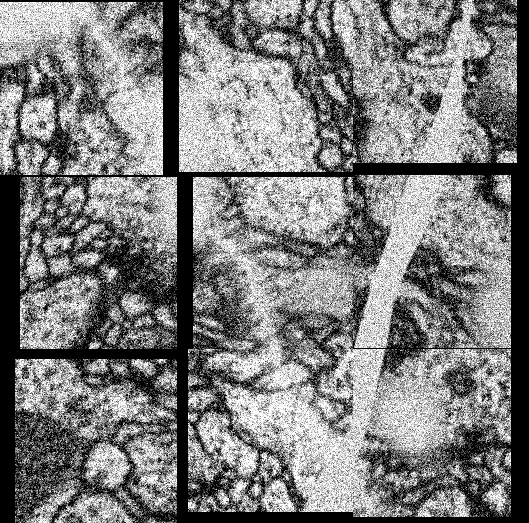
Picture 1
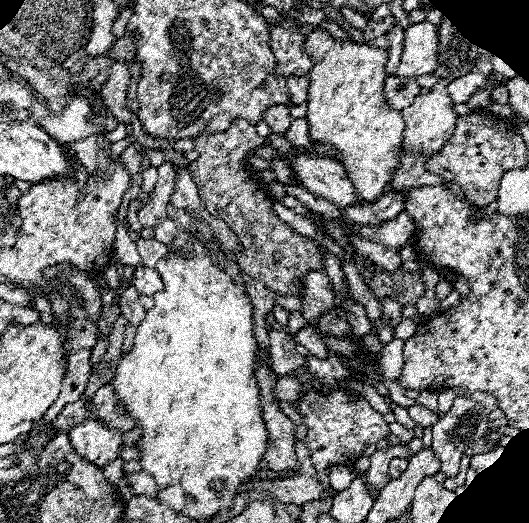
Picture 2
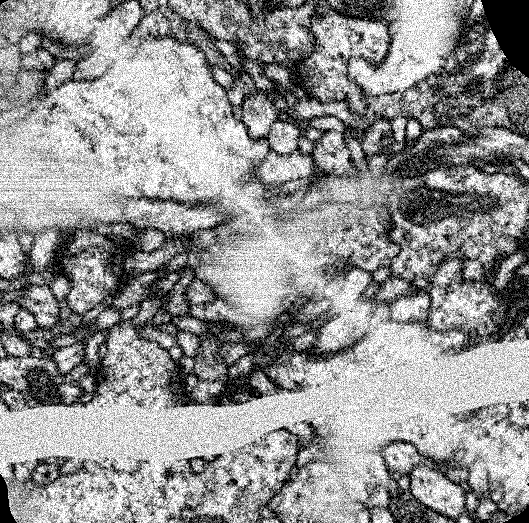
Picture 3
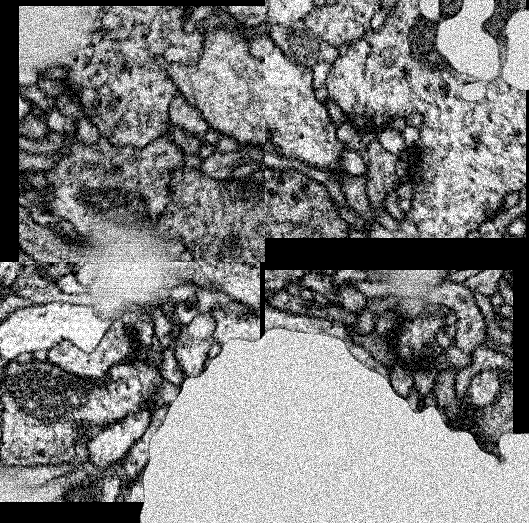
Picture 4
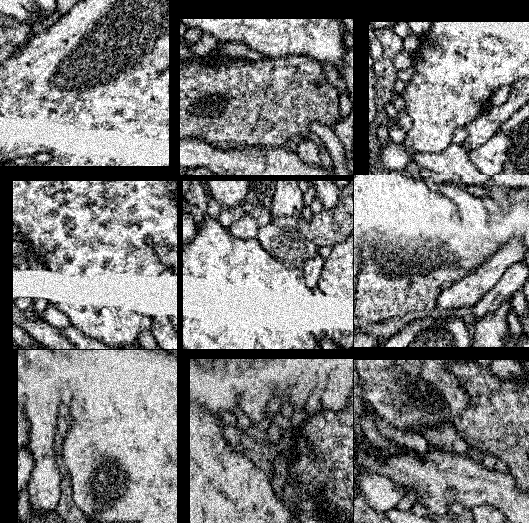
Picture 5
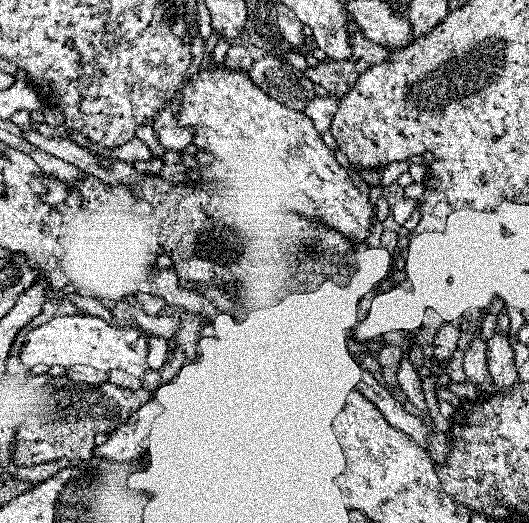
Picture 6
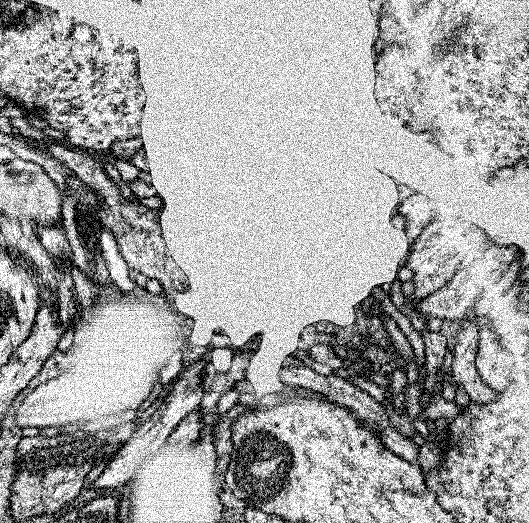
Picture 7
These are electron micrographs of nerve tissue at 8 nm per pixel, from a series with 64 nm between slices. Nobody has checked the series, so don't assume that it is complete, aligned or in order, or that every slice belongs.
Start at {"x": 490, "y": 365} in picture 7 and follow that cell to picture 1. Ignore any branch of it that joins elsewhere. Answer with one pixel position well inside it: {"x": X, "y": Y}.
{"x": 38, "y": 121}

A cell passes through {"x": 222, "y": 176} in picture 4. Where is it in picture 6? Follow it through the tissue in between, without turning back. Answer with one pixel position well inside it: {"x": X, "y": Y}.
{"x": 177, "y": 173}

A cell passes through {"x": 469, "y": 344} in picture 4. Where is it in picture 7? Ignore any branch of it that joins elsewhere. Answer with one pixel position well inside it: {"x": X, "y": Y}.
{"x": 456, "y": 299}

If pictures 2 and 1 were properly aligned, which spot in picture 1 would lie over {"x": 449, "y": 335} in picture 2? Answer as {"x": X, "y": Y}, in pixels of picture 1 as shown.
{"x": 74, "y": 324}

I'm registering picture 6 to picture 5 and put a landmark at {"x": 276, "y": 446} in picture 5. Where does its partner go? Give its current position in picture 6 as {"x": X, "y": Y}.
{"x": 441, "y": 430}

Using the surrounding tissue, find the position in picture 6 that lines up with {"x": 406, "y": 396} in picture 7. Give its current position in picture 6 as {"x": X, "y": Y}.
{"x": 406, "y": 377}

